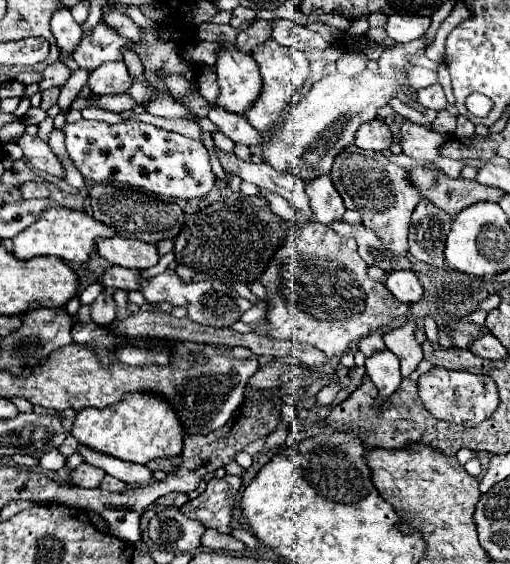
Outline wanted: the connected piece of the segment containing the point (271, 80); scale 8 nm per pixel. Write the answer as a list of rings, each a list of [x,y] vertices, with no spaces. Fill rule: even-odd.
[[[268,40],[264,44],[260,44],[254,50],[254,60],[260,66],[260,74],[262,74],[262,96],[260,102],[256,102],[248,112],[246,112],[246,120],[258,130],[258,132],[274,132],[276,124],[282,122],[282,116],[286,112],[286,108],[292,104],[292,94],[302,90],[304,82],[310,78],[312,70],[310,70],[310,62],[306,60],[306,56],[302,52],[296,52],[292,48],[284,48],[280,44],[276,44],[274,40]]]

